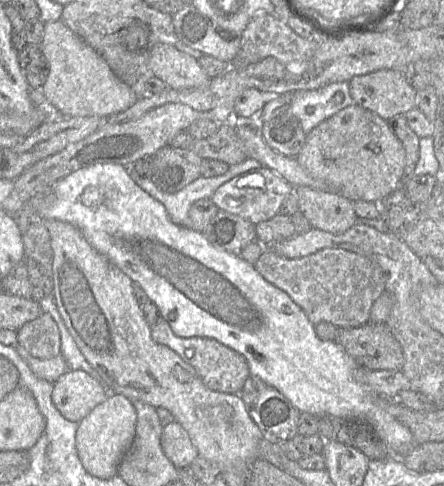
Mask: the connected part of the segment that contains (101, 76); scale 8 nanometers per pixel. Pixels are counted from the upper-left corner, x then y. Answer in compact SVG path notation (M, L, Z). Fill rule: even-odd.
M60 20L44 23L39 45L48 63L48 76L42 86L47 105L65 117L110 117L129 109L138 99L135 92L111 70L105 59Z

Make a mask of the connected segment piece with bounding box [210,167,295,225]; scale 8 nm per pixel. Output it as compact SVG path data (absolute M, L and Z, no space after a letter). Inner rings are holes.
M266 167L257 168L238 175L221 185L210 200L220 209L240 216L254 225L273 218L279 213L284 198L294 186Z

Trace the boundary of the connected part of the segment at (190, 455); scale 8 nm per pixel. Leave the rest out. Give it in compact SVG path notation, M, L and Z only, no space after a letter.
M176 421L164 427L161 444L165 455L177 469L189 468L199 457L188 432Z

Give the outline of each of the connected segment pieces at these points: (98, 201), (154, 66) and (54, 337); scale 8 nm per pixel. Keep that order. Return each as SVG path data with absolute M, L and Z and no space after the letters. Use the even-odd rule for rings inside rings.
M105 163L105 164L94 164L88 167L81 168L79 170L74 171L73 173L67 175L65 178L59 180L53 187L53 189L44 195L38 195L34 196L33 198L29 199L31 205L36 209L38 214L45 220L45 219L53 219L53 220L59 220L63 222L67 222L69 224L72 224L75 226L77 229L80 230L80 232L83 234L85 239L100 253L105 255L110 259L111 262L113 262L118 268L120 268L127 276L131 278L131 280L139 284L147 293L150 301L154 302L156 306L159 308L163 318L170 324L171 329L173 332L180 337L185 337L185 338L190 338L190 337L206 337L206 338L213 338L217 340L218 342L230 347L231 349L235 350L239 354L245 357L248 365L249 365L249 370L250 370L250 377L255 377L259 378L263 382L265 382L267 385L275 388L278 390L284 397L286 397L291 404L301 413L301 412L306 412L309 413L317 418L321 417L335 417L335 418L341 418L341 419L354 419L354 420L359 420L362 422L367 423L370 425L378 434L378 436L392 449L394 450L395 454L398 456L398 458L403 459L407 454L409 454L416 446L416 442L414 441L413 435L411 431L408 429L407 426L399 422L396 418L394 418L388 411L387 411L387 401L391 401L394 399L388 399L385 397L379 396L376 392L374 392L370 387L367 385L364 385L360 382L358 382L355 379L355 371L359 368L359 364L357 361L351 357L343 348L340 346L336 341L324 341L321 340L317 337L316 332L315 332L315 325L308 319L304 311L301 309L300 306L298 306L291 298L290 296L284 292L283 290L279 289L278 287L274 286L273 284L269 283L267 280L264 279L264 277L256 270L255 266L253 264L248 263L244 259L241 258L241 256L232 254L226 251L219 250L215 248L204 236L202 232L197 232L192 229L189 229L187 227L175 224L171 221L165 207L155 200L153 197L151 197L148 193L146 193L143 189L141 189L133 180L132 177L130 176L128 170L126 167L118 165L118 164L113 164L113 163Z
M157 43L150 50L149 68L155 76L175 90L206 87L211 79L199 65L198 59L165 43Z
M42 313L16 332L18 344L34 358L48 360L61 355L60 331L50 314Z

